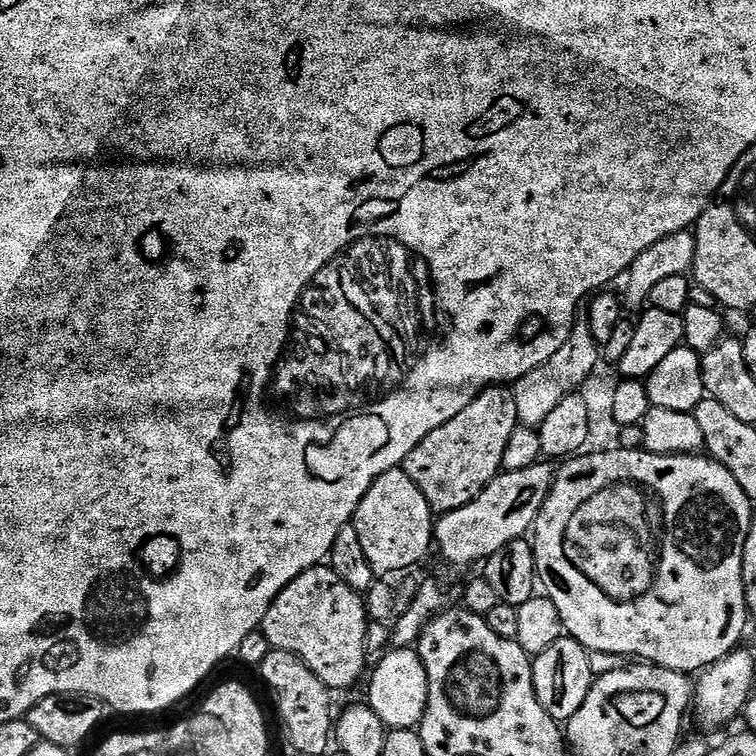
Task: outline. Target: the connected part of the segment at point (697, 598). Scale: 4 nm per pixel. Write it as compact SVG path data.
M613 446L609 452L587 452L565 459L561 463L564 465L555 469L552 489L534 525L536 578L543 595L550 602L554 602L554 606L558 606L565 633L589 652L605 652L621 658L639 658L660 668L685 674L699 674L729 652L737 651L739 644L736 643L743 638L750 623L748 603L744 597L742 558L750 522L754 519L754 504L742 490L742 486L734 482L734 474L730 474L726 466L722 466L707 454L663 456L639 448L626 450L619 446Z

